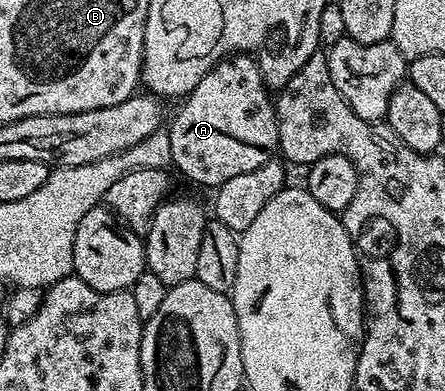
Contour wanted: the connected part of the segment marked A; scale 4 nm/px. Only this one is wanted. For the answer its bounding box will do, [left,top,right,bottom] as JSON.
[169,53,279,189]

